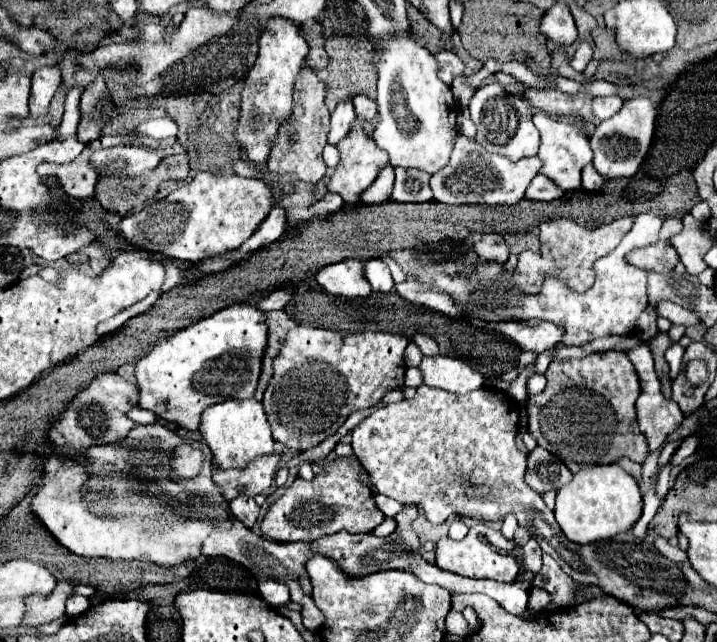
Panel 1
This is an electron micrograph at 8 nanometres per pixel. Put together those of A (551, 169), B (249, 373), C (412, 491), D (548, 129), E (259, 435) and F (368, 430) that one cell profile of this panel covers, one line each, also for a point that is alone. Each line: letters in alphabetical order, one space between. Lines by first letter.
A D
B
C F
E

